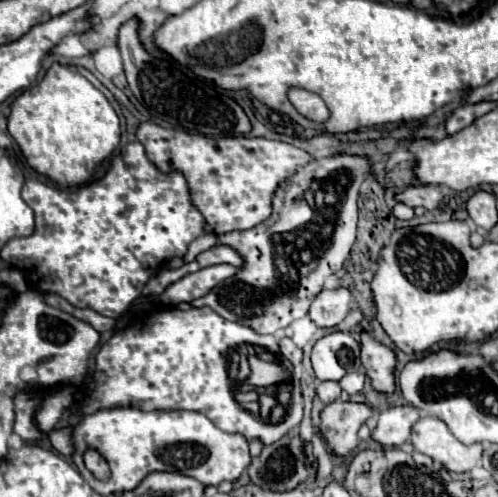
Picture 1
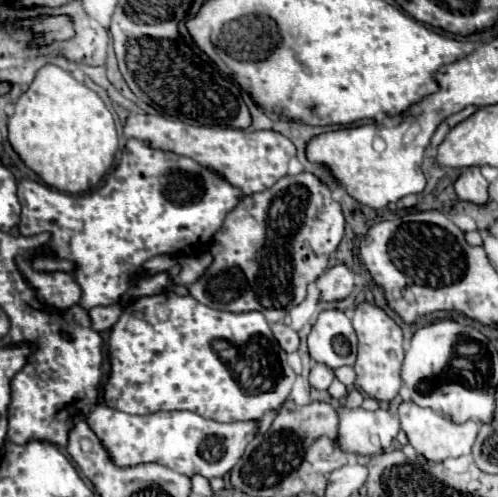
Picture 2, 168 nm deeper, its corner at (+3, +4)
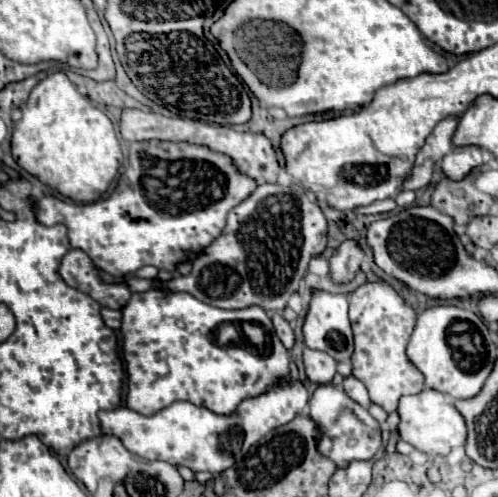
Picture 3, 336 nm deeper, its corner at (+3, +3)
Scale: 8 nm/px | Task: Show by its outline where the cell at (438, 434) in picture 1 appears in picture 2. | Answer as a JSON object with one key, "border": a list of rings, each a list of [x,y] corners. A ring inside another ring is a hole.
{"border":[[[411,400],[399,404],[397,416],[401,420],[401,430],[407,434],[413,448],[431,462],[443,462],[447,458],[471,454],[471,448],[475,444],[475,436],[479,432],[479,424],[475,420],[467,420],[463,424],[457,424],[451,418],[445,418],[443,414],[439,414],[431,408],[421,408]]]}

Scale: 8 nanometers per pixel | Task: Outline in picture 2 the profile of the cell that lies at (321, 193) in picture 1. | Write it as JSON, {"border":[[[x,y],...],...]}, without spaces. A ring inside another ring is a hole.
{"border":[[[301,172],[297,176],[285,176],[269,190],[243,196],[235,210],[227,216],[223,228],[215,234],[211,244],[213,262],[203,276],[189,284],[189,294],[205,306],[227,312],[263,312],[269,324],[281,322],[287,312],[305,300],[307,284],[317,280],[329,264],[329,256],[339,246],[345,234],[345,218],[341,206],[331,198],[331,192],[313,174]]]}

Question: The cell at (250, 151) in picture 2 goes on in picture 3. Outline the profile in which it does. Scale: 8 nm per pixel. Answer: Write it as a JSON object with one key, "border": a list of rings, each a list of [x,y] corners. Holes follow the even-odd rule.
{"border":[[[123,109],[121,115],[121,135],[125,141],[147,141],[147,139],[159,139],[159,141],[185,141],[193,145],[209,147],[211,151],[229,155],[233,159],[233,165],[243,175],[249,175],[259,185],[261,183],[275,183],[279,173],[279,161],[273,143],[263,133],[239,133],[233,127],[221,127],[211,125],[205,121],[193,121],[193,119],[181,119],[181,117],[163,117],[153,111],[139,111],[139,109]]]}

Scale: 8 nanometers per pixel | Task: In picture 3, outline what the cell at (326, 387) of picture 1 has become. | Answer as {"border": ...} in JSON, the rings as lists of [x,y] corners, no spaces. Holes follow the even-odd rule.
{"border":[[[305,349],[303,351],[303,363],[305,363],[305,375],[311,383],[317,383],[317,385],[331,383],[337,363],[327,353]]]}

